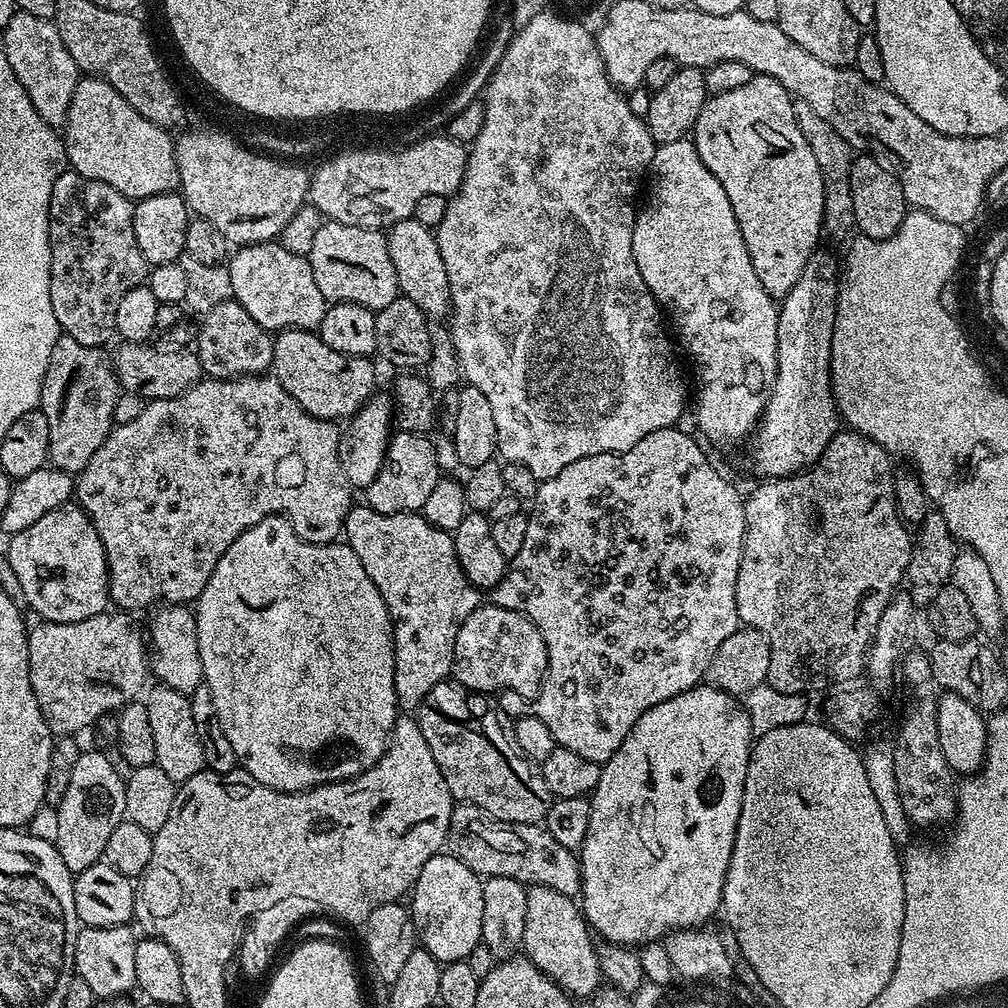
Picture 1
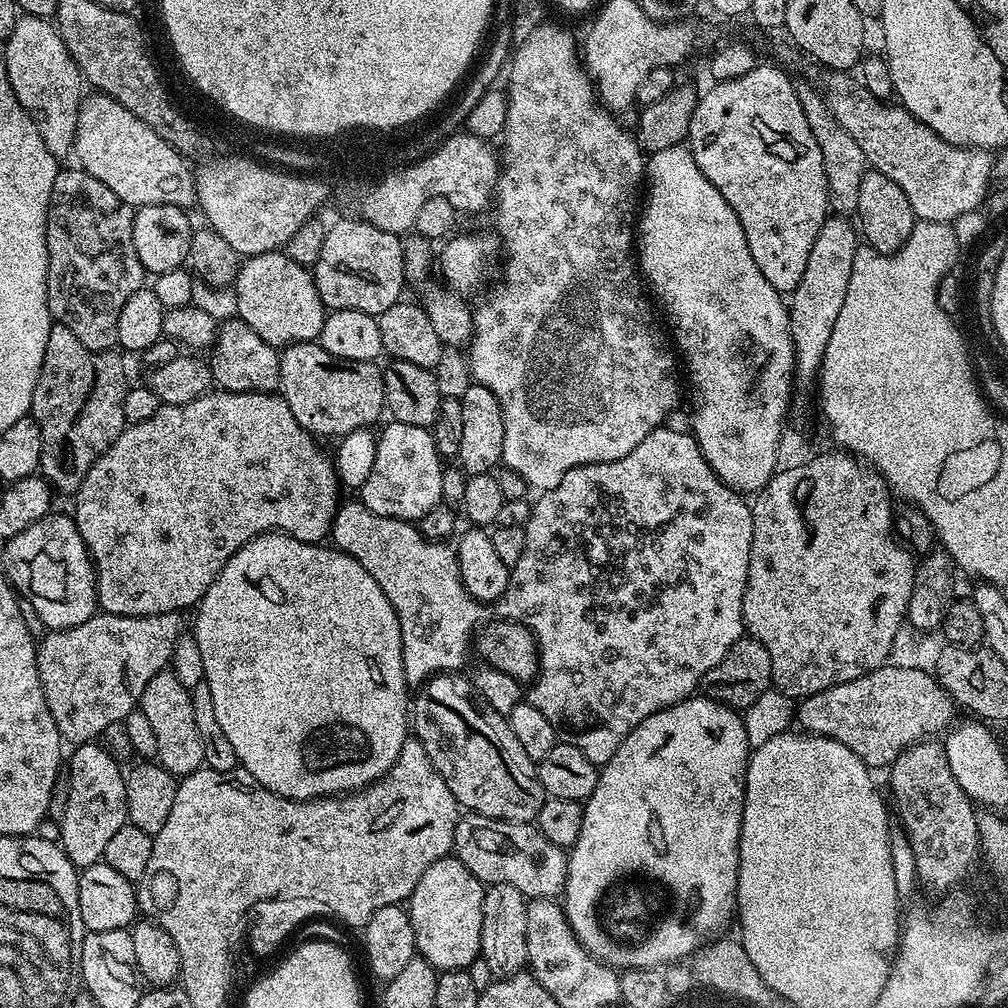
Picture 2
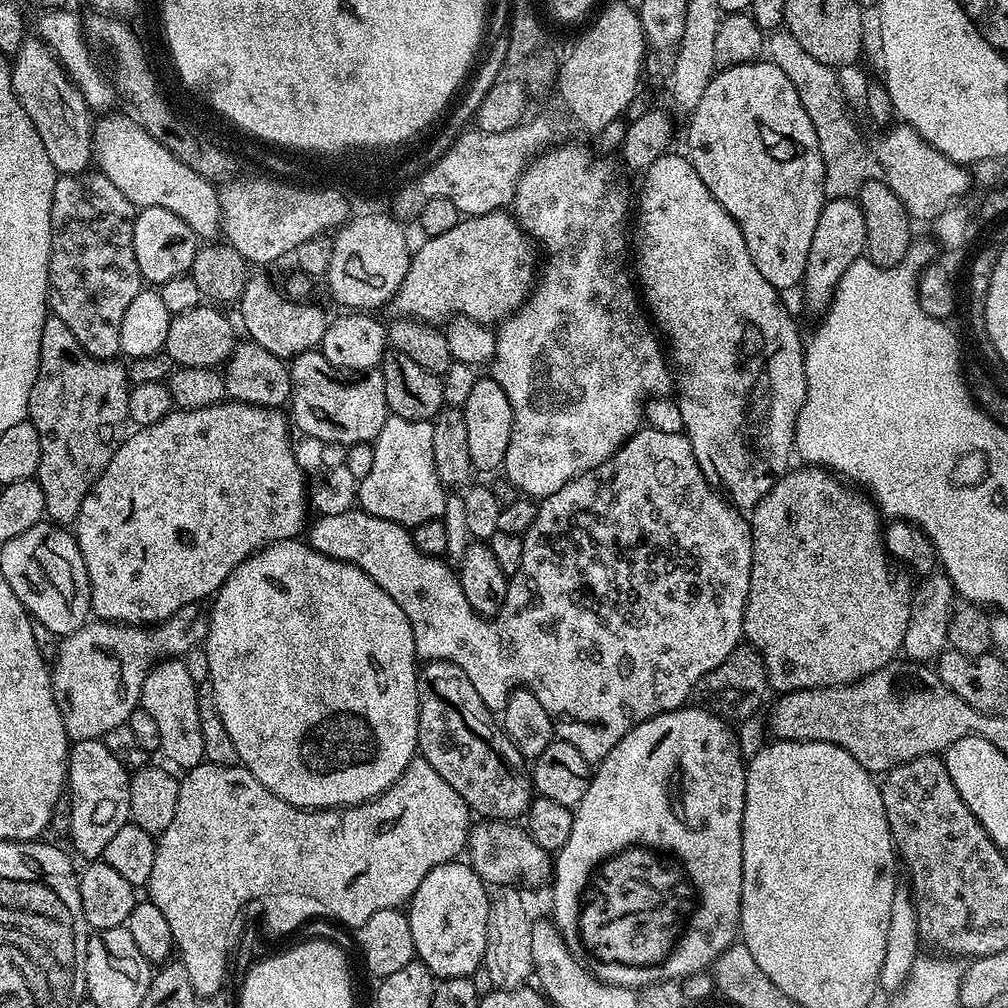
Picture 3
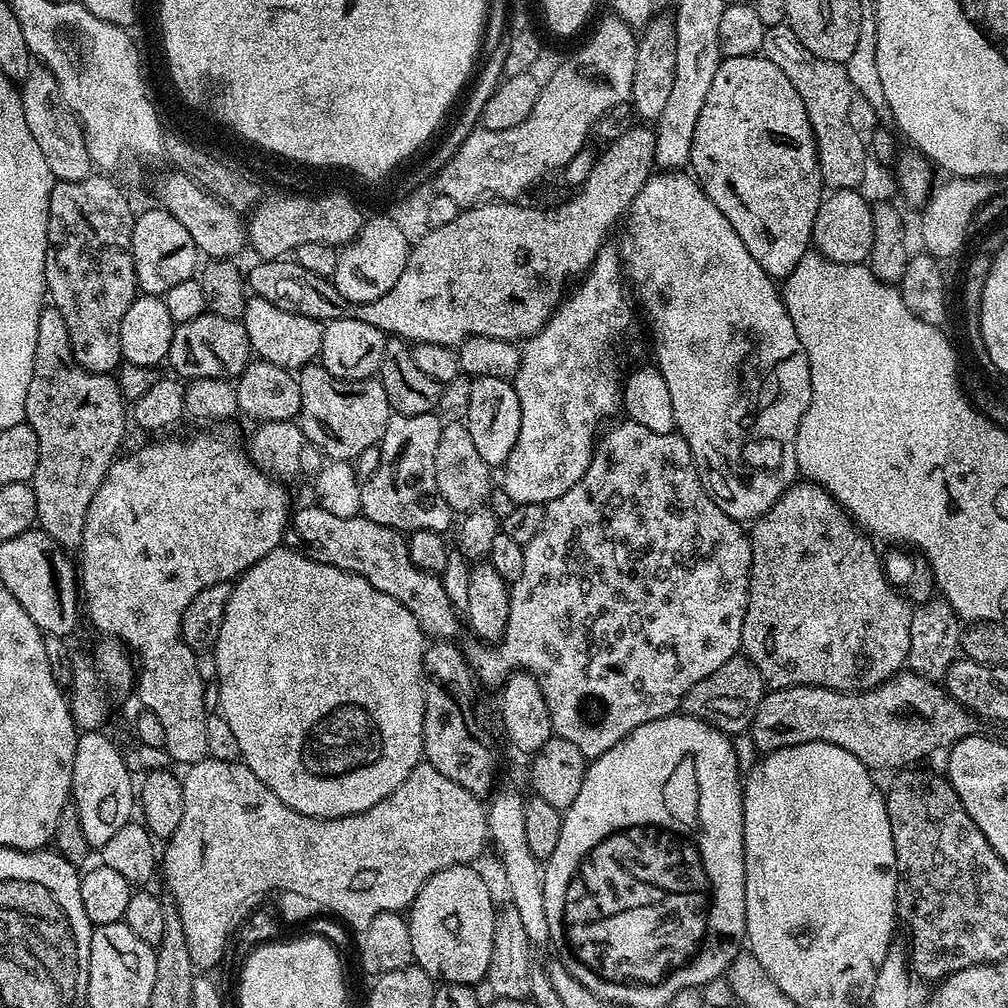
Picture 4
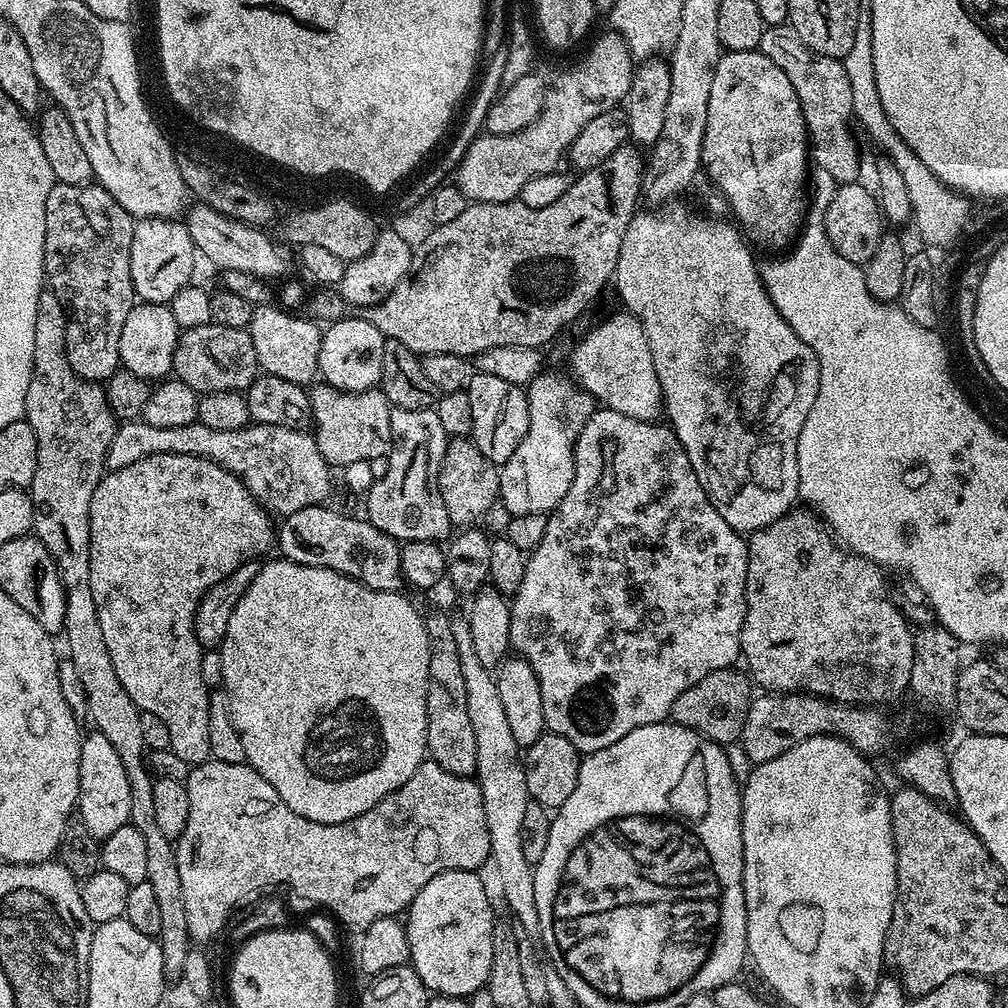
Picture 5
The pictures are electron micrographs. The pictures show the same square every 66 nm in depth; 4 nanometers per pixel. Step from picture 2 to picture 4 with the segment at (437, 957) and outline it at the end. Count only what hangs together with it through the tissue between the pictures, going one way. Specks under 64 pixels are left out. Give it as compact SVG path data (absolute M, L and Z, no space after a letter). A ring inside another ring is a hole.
M455 864L452 868L443 868L441 872L434 873L422 886L422 890L418 890L406 912L413 961L419 968L426 970L426 974L446 984L474 985L488 975L498 908L492 905L492 892L487 882L474 869L467 864Z

